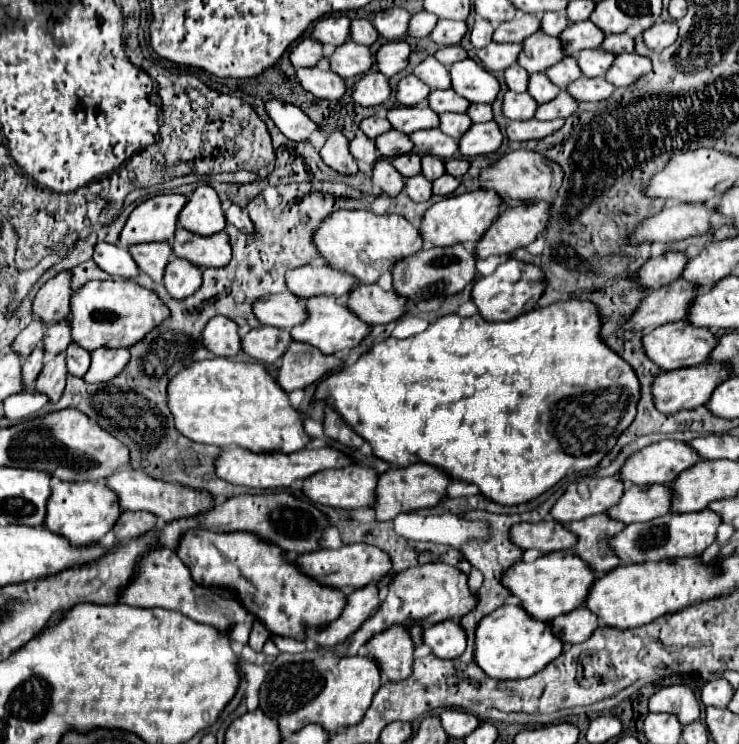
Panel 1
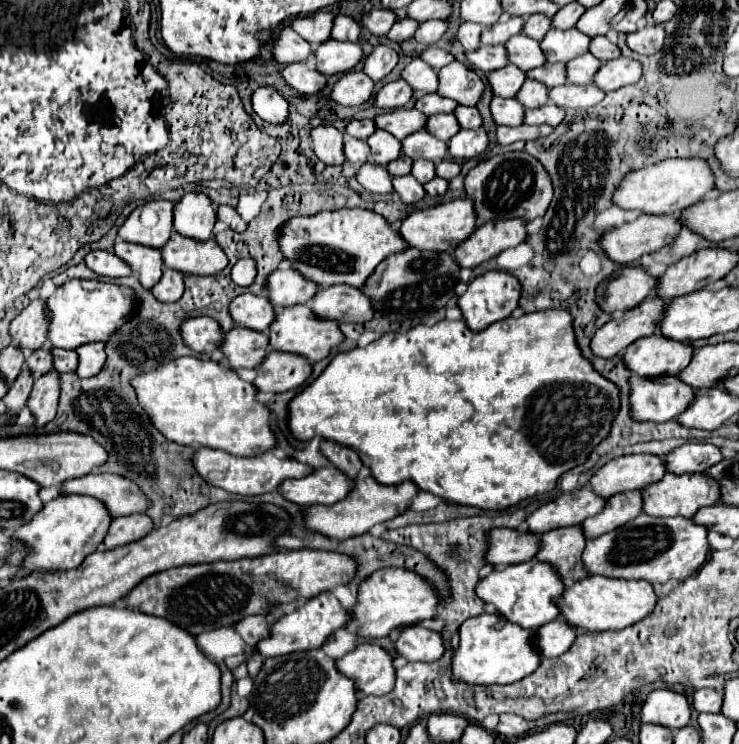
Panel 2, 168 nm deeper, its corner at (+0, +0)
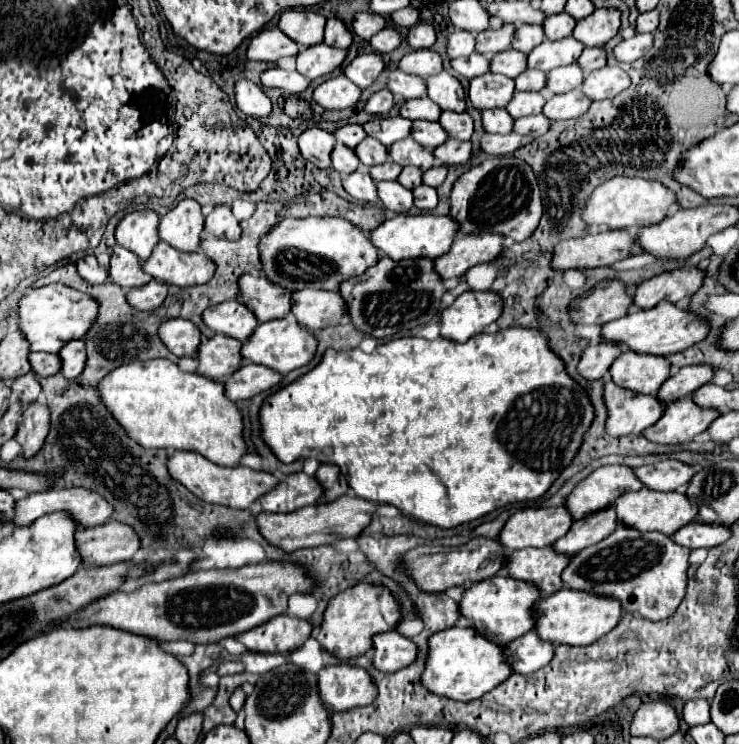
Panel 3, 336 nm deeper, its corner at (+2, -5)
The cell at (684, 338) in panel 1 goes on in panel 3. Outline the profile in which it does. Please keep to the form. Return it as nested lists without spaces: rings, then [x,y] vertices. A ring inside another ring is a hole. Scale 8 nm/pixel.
[[[623,351],[609,369],[613,383],[635,393],[653,395],[657,387],[669,377],[669,363],[665,357],[657,355],[637,355],[633,351]]]

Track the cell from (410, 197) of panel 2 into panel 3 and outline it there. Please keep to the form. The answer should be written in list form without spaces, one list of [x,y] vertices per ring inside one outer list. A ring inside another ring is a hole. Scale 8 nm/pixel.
[[[379,181],[377,195],[383,207],[393,213],[407,213],[413,207],[411,191],[401,187],[397,181]]]

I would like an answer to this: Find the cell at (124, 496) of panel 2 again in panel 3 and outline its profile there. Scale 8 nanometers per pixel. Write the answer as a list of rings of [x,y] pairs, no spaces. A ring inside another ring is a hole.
[[[61,487],[61,489],[49,489],[49,491],[39,491],[39,493],[29,493],[25,499],[17,501],[17,527],[27,527],[35,519],[55,513],[55,511],[65,511],[69,517],[81,525],[81,527],[97,527],[101,523],[109,521],[109,515],[113,513],[113,507],[95,491],[81,489],[81,487]]]

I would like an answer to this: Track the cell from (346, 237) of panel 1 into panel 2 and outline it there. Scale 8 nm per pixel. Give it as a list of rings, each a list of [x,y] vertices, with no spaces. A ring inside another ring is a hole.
[[[341,208],[333,212],[319,212],[315,216],[295,216],[287,220],[287,224],[281,228],[279,246],[285,254],[285,258],[293,260],[293,268],[299,270],[305,278],[315,280],[321,288],[323,286],[335,286],[335,284],[349,284],[355,288],[361,288],[363,282],[373,274],[375,266],[383,262],[383,258],[405,250],[407,242],[399,238],[399,232],[389,226],[389,222],[371,210],[361,208]]]

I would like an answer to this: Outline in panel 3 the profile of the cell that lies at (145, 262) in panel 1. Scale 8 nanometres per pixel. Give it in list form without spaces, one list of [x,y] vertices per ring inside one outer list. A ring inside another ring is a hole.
[[[121,245],[113,247],[111,265],[109,265],[109,279],[123,289],[141,287],[143,283],[151,281],[151,277],[141,269],[141,261],[137,259],[137,255],[123,249]]]

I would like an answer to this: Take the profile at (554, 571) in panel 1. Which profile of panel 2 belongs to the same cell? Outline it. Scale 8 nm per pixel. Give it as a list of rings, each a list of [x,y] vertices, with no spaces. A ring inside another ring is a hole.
[[[533,560],[511,564],[507,568],[497,568],[477,586],[479,598],[483,598],[487,604],[495,604],[501,616],[527,630],[535,630],[559,616],[559,606],[555,606],[555,600],[563,596],[563,590],[565,586],[563,582],[559,582],[559,574],[555,574],[555,570],[547,566],[547,562]]]

